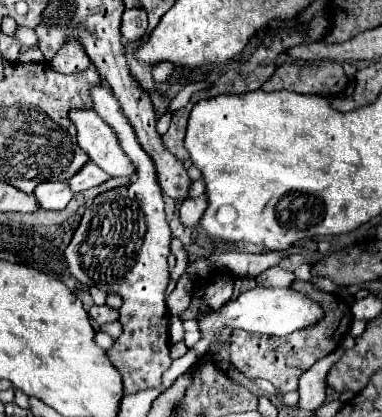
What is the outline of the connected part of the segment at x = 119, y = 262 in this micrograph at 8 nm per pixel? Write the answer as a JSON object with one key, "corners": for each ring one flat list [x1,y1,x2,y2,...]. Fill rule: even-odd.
{"corners":[[95,84,89,94,93,110,113,128,123,152,133,162,135,176,129,184,107,190,93,200,65,250,65,260,79,282,105,292,115,292,123,298,123,306,119,308,123,334,107,350,107,356,119,370,123,378,123,396,127,396,145,388,159,388,161,376,173,364,167,330,169,314,165,306,171,230,165,220,163,190,157,180,155,164,141,148,113,90,105,84]]}

